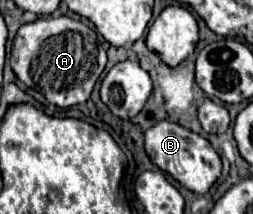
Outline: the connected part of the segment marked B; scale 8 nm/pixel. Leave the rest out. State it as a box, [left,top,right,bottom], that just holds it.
[145,120,223,194]

